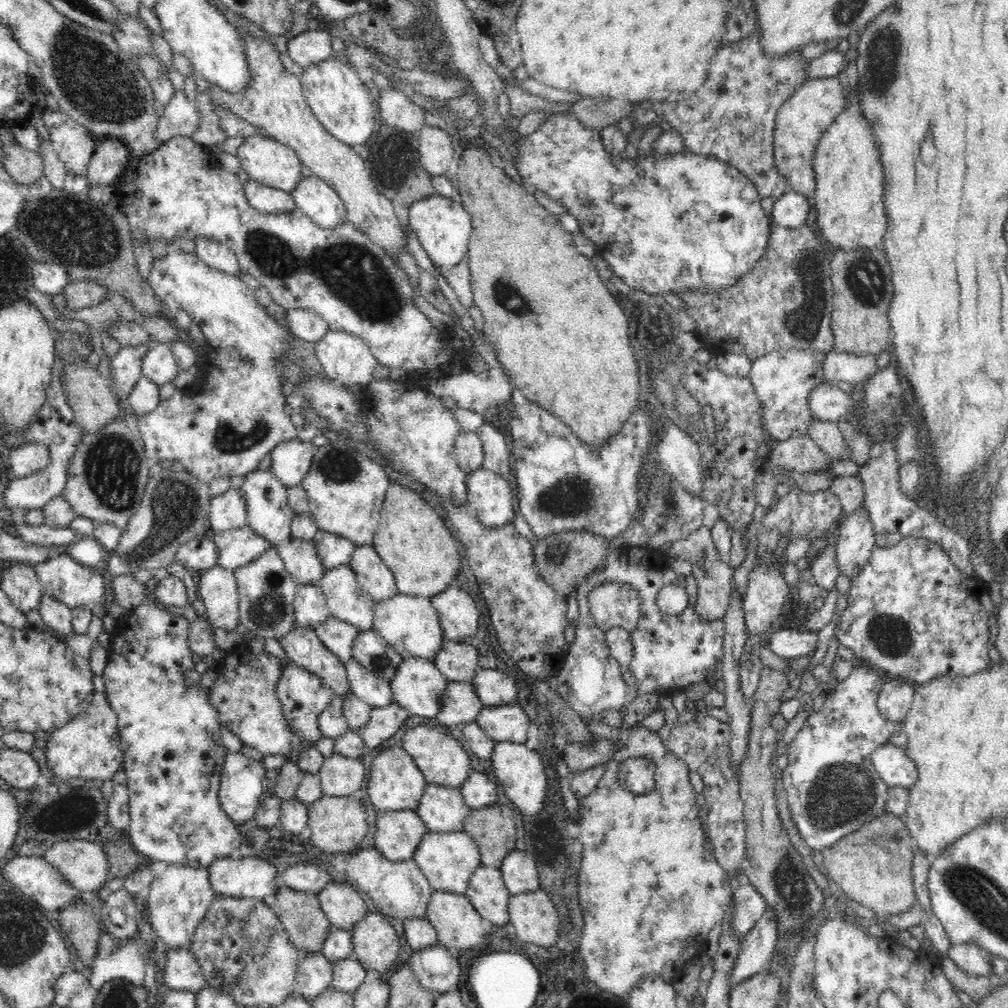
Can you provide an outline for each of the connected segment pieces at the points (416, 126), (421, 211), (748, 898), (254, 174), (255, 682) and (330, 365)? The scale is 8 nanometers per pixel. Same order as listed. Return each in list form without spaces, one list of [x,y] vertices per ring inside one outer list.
[[[382,89],[378,104],[380,120],[383,124],[415,134],[425,125],[425,109],[398,89]]]
[[[438,194],[416,200],[409,206],[409,228],[416,232],[435,268],[446,273],[467,256],[473,229],[471,216],[463,203]]]
[[[744,872],[739,876],[741,884],[733,892],[731,927],[733,932],[744,938],[767,910],[764,897],[750,884]]]
[[[254,134],[246,138],[239,147],[237,158],[250,179],[270,188],[291,193],[303,178],[298,156],[270,137]]]
[[[246,642],[238,643],[227,652],[222,662],[215,667],[217,678],[214,684],[207,690],[207,697],[210,704],[216,709],[219,722],[222,722],[240,740],[250,748],[256,748],[260,754],[282,754],[287,757],[300,746],[300,737],[292,731],[288,720],[284,717],[282,701],[276,692],[276,684],[282,676],[282,670],[287,661],[272,656],[266,650],[256,652],[250,649]]]
[[[329,330],[317,343],[315,355],[328,379],[347,386],[370,383],[377,360],[358,336]]]

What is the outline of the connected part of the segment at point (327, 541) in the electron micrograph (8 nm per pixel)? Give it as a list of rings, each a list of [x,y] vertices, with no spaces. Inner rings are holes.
[[[319,531],[311,540],[322,565],[327,569],[349,565],[357,546],[343,536]]]

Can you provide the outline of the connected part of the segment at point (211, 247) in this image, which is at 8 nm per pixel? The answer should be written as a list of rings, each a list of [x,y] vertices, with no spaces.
[[[197,236],[194,239],[195,252],[210,267],[221,270],[239,278],[242,272],[237,256],[226,243],[208,239],[206,236]]]

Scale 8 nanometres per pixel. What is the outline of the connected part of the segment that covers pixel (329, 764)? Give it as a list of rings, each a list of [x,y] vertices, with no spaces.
[[[333,754],[319,770],[324,795],[350,796],[364,782],[364,764],[360,759]]]

